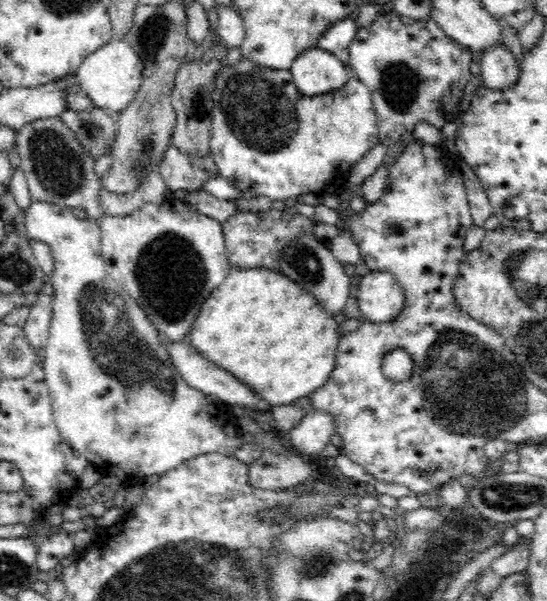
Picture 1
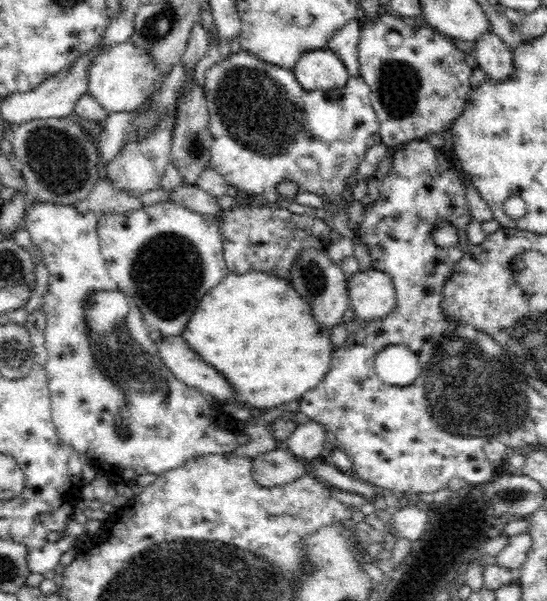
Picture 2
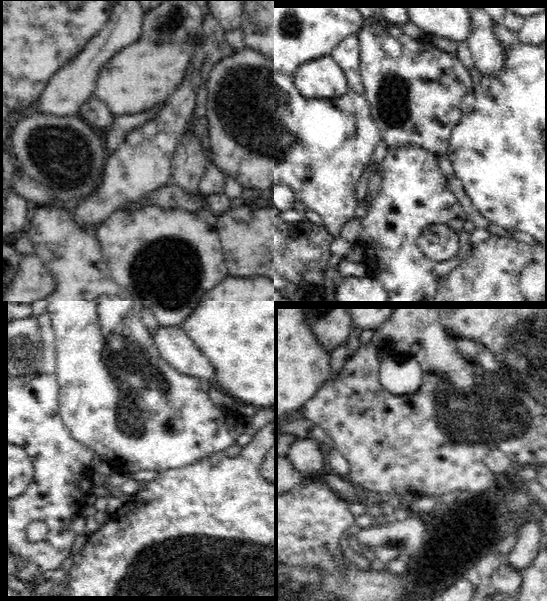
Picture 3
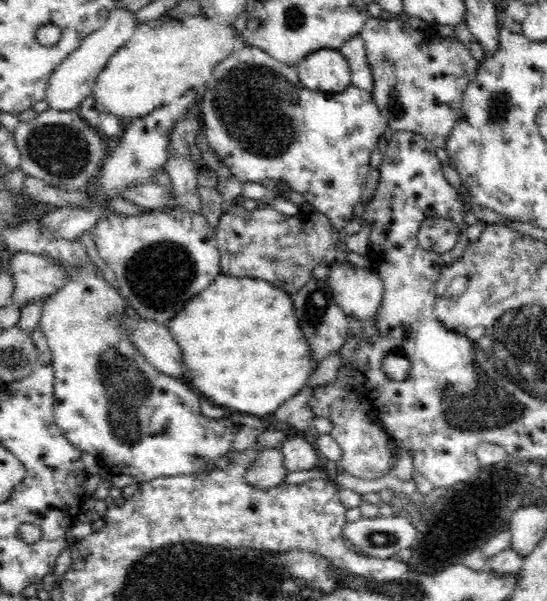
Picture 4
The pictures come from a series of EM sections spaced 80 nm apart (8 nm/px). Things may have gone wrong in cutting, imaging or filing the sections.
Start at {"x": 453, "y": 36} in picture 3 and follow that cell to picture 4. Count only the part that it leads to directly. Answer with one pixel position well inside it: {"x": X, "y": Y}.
{"x": 437, "y": 2}

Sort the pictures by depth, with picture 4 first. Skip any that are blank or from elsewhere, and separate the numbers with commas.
4, 3, 2, 1

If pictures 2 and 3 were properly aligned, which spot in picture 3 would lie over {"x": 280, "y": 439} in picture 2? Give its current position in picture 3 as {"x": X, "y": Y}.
{"x": 284, "y": 447}

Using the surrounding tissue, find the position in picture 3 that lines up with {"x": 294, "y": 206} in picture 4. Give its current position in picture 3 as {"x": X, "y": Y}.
{"x": 291, "y": 214}

